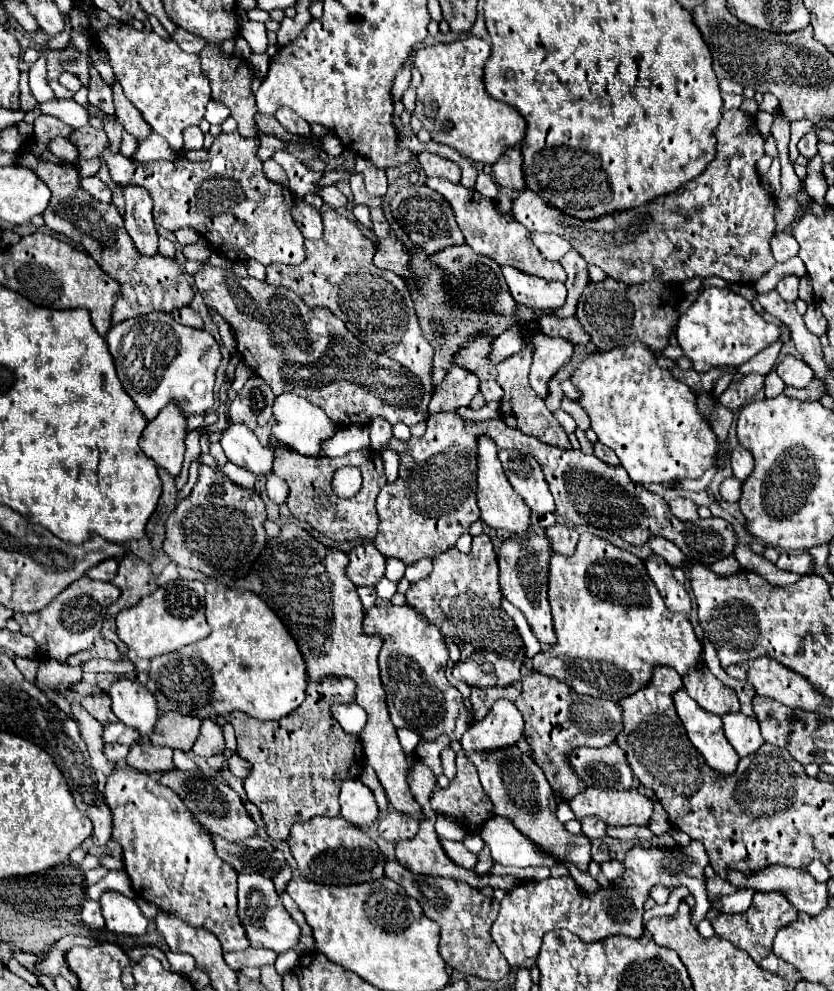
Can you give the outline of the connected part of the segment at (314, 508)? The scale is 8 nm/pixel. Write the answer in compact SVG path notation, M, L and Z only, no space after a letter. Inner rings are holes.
M278 448L272 468L274 468L274 474L280 476L290 488L286 506L296 520L308 522L314 530L322 532L324 536L336 542L354 540L354 538L374 540L380 524L380 518L376 514L376 498L384 488L384 484L388 482L384 474L384 466L378 466L376 460L378 460L378 454L372 448L350 452L342 458L308 458L308 456L298 456L298 452L294 452L292 448ZM342 466L358 466L364 478L362 490L348 500L336 498L330 488L332 474Z

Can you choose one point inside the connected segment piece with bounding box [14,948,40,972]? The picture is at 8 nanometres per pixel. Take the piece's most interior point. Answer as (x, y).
(27, 960)

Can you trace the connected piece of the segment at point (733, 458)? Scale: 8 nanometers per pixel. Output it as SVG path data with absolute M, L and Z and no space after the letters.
M736 446L730 452L730 466L732 466L734 478L738 478L740 482L746 482L754 472L754 456L746 448Z

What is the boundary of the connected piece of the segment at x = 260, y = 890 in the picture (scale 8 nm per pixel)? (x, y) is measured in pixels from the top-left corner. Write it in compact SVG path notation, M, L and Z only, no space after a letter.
M238 874L238 918L246 930L250 946L268 948L276 954L292 950L300 940L300 928L286 912L280 896L274 890L274 884L266 876L258 874Z

